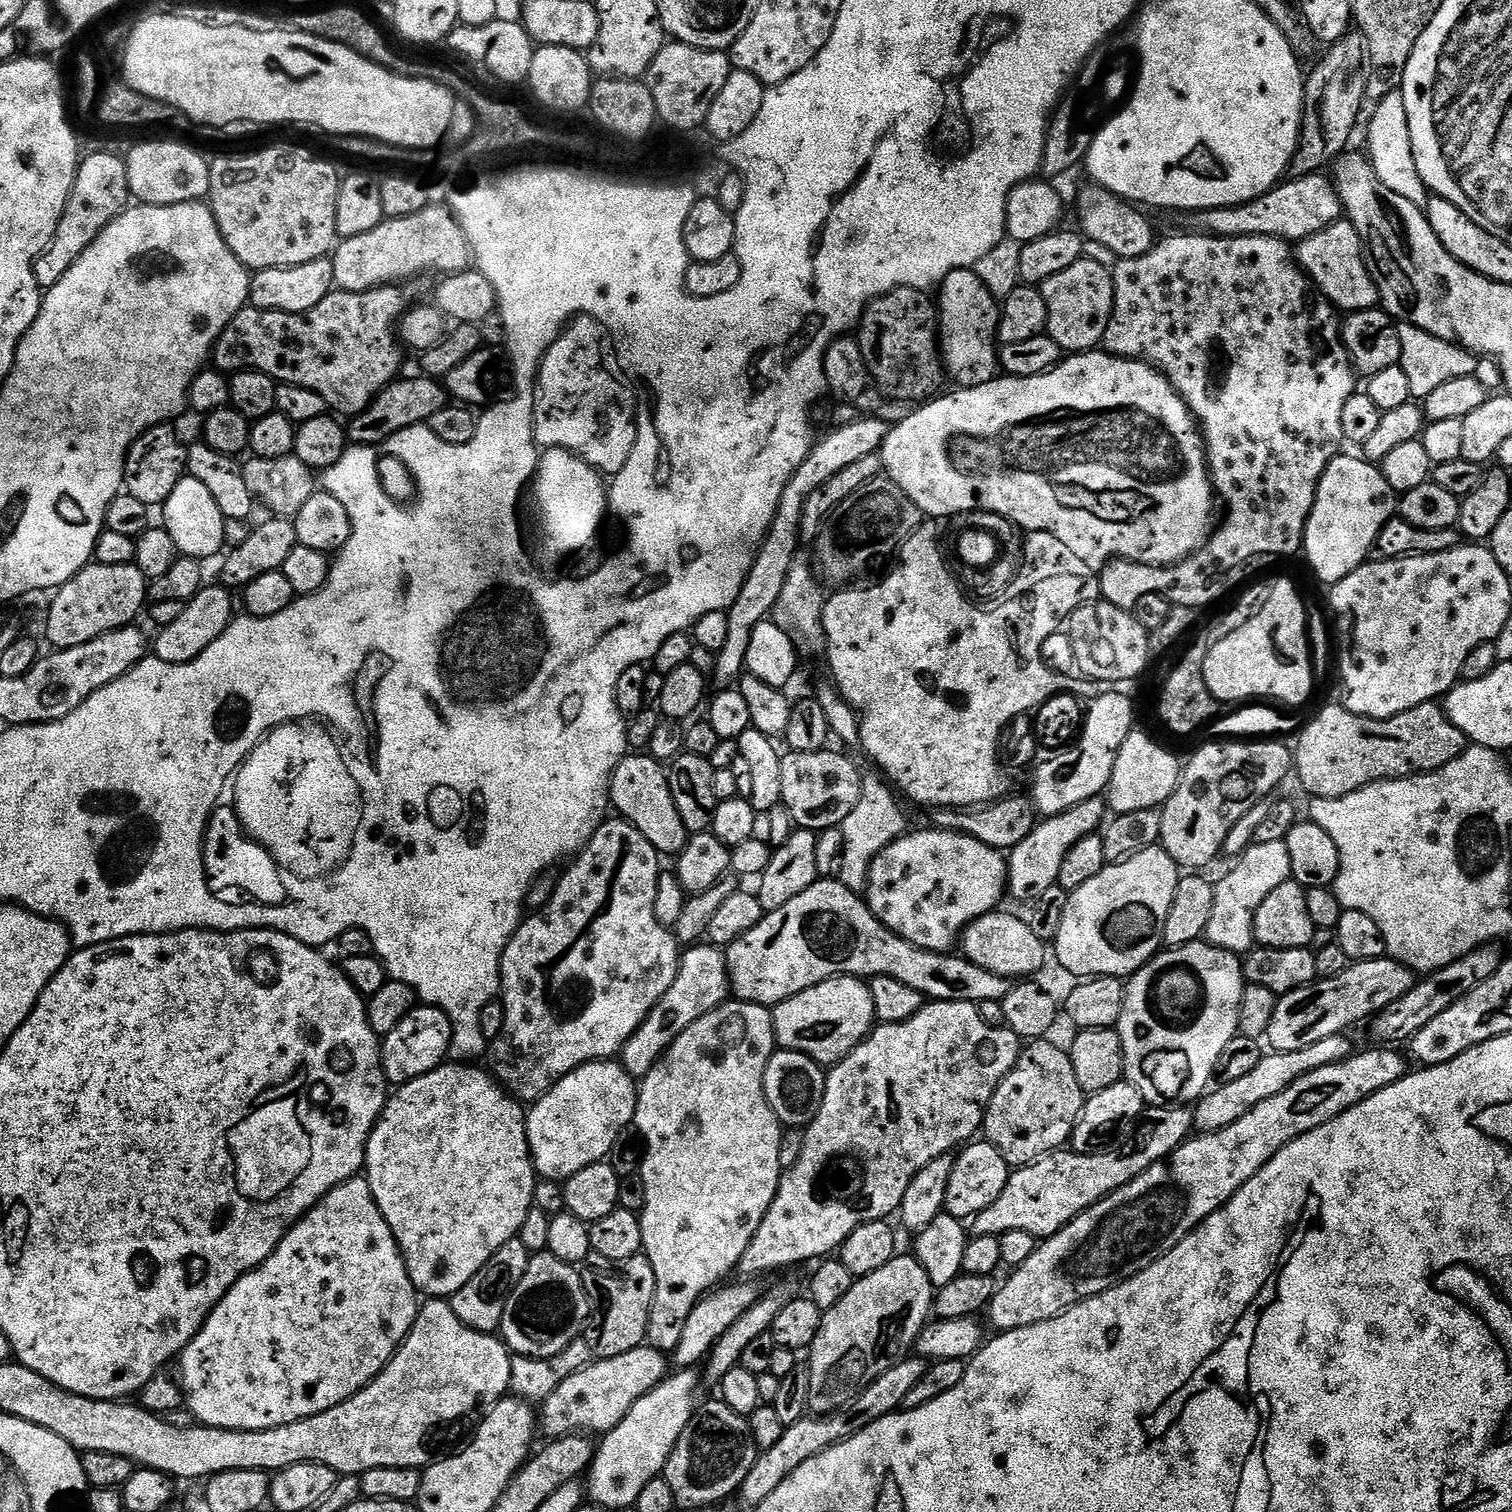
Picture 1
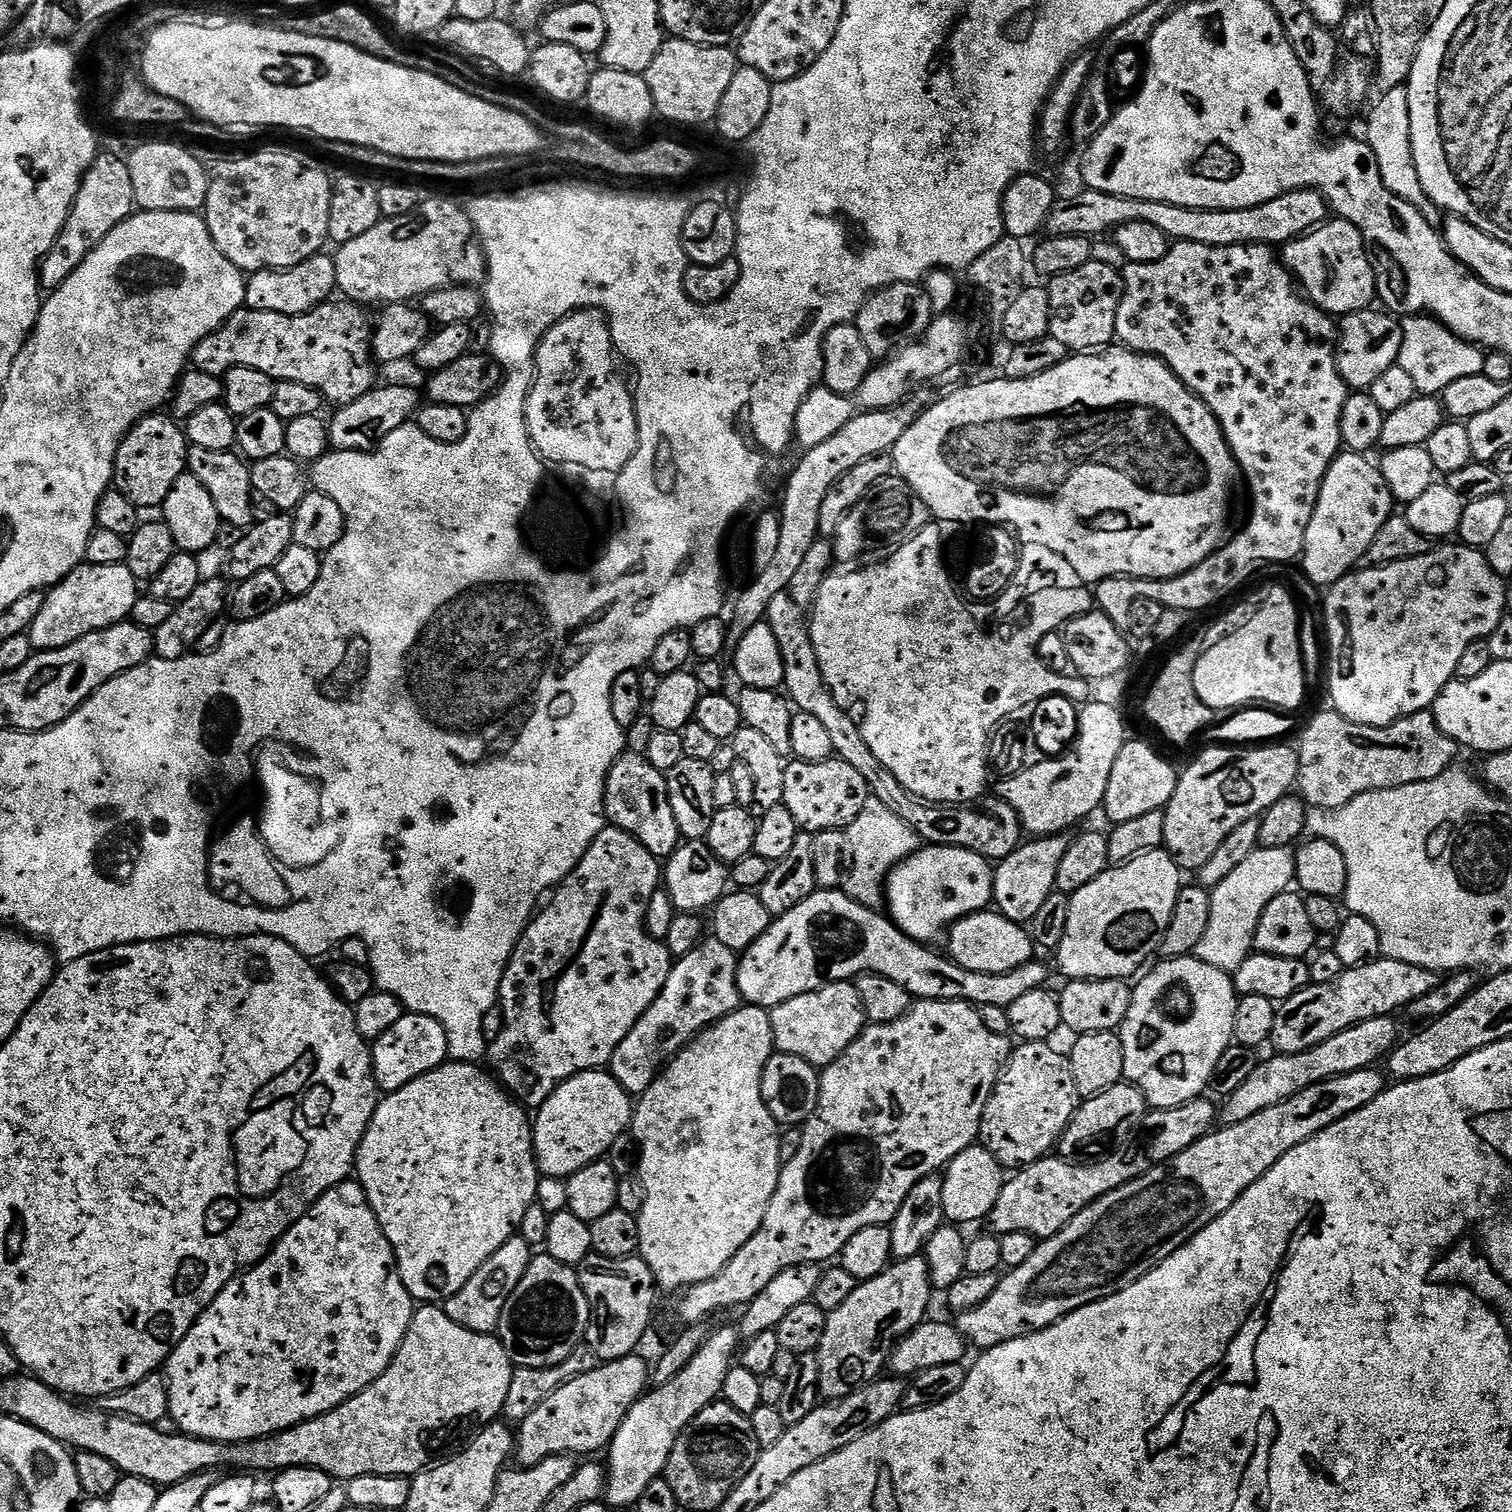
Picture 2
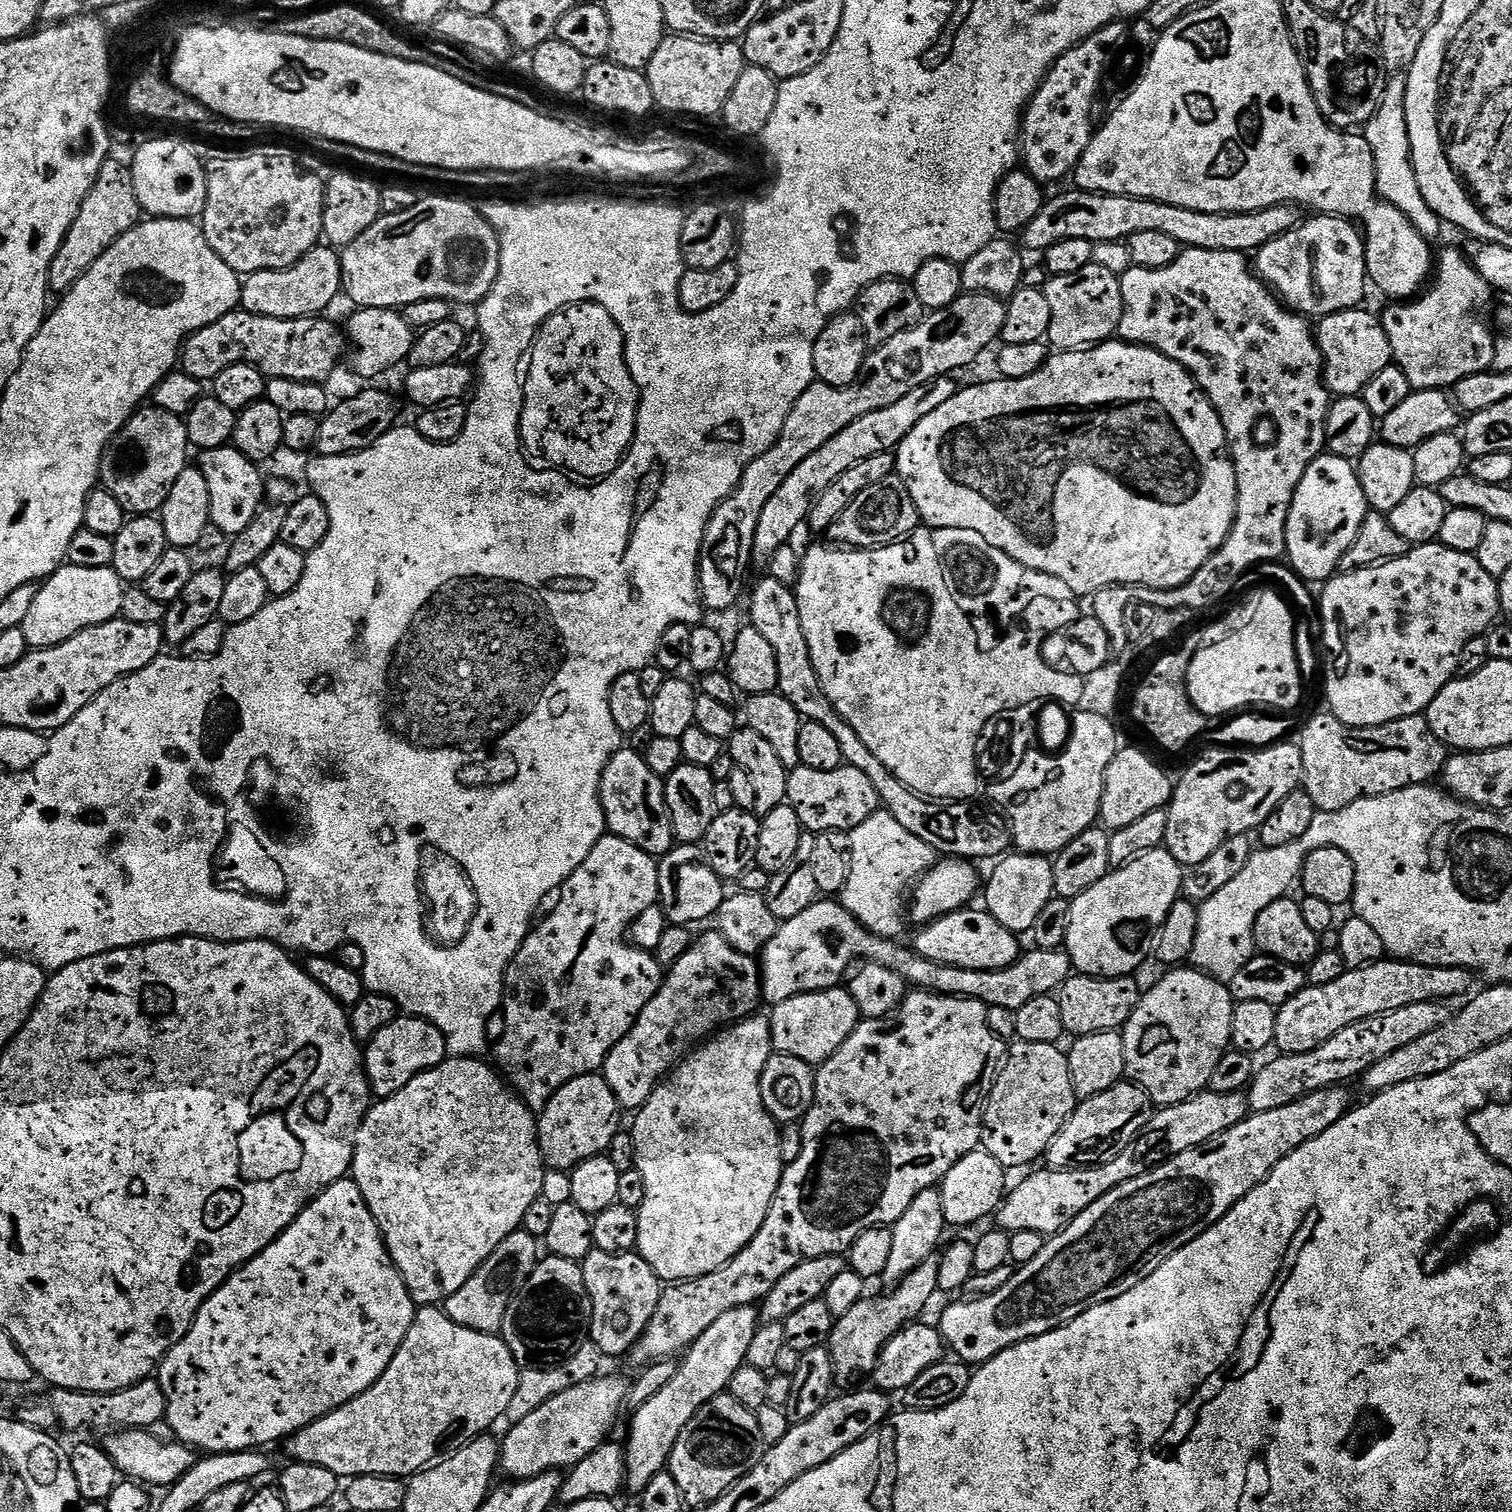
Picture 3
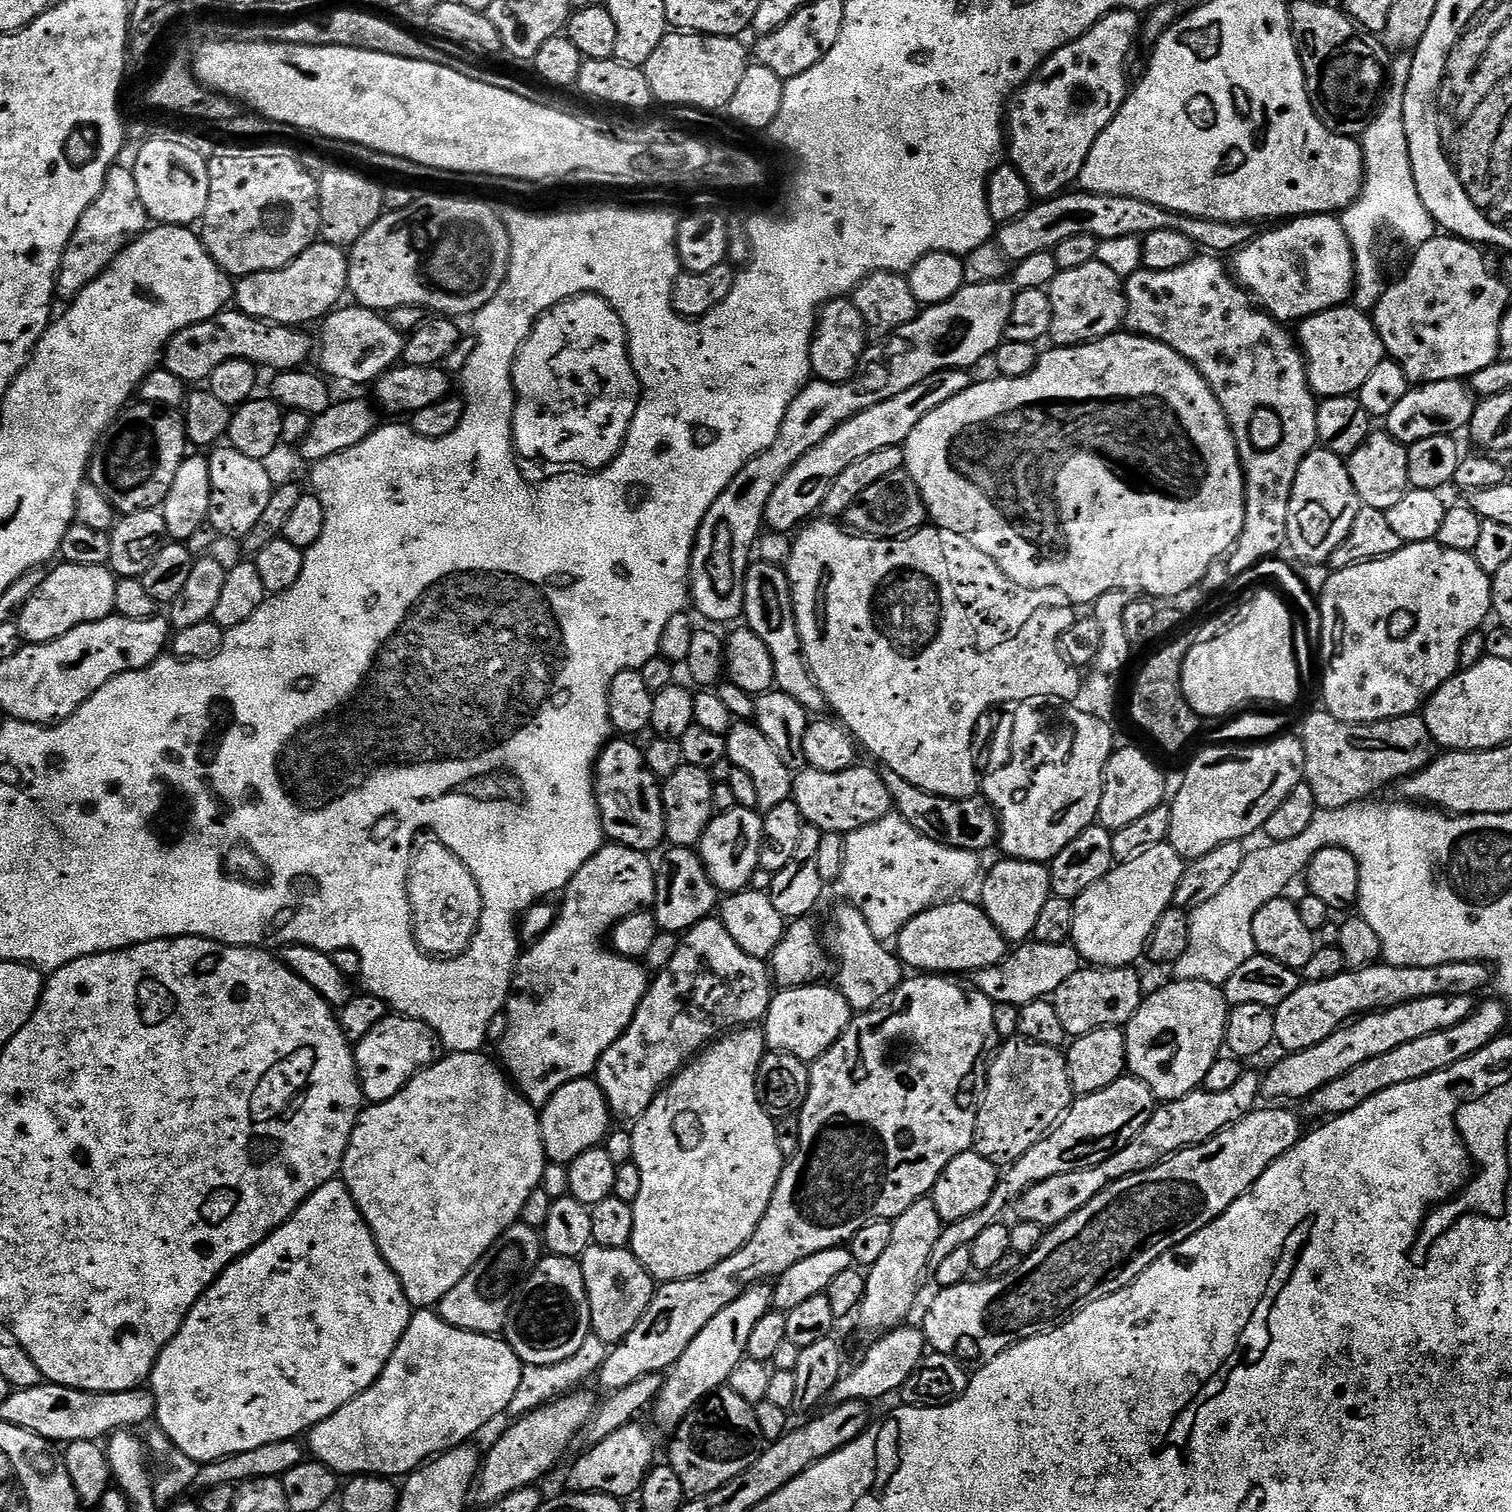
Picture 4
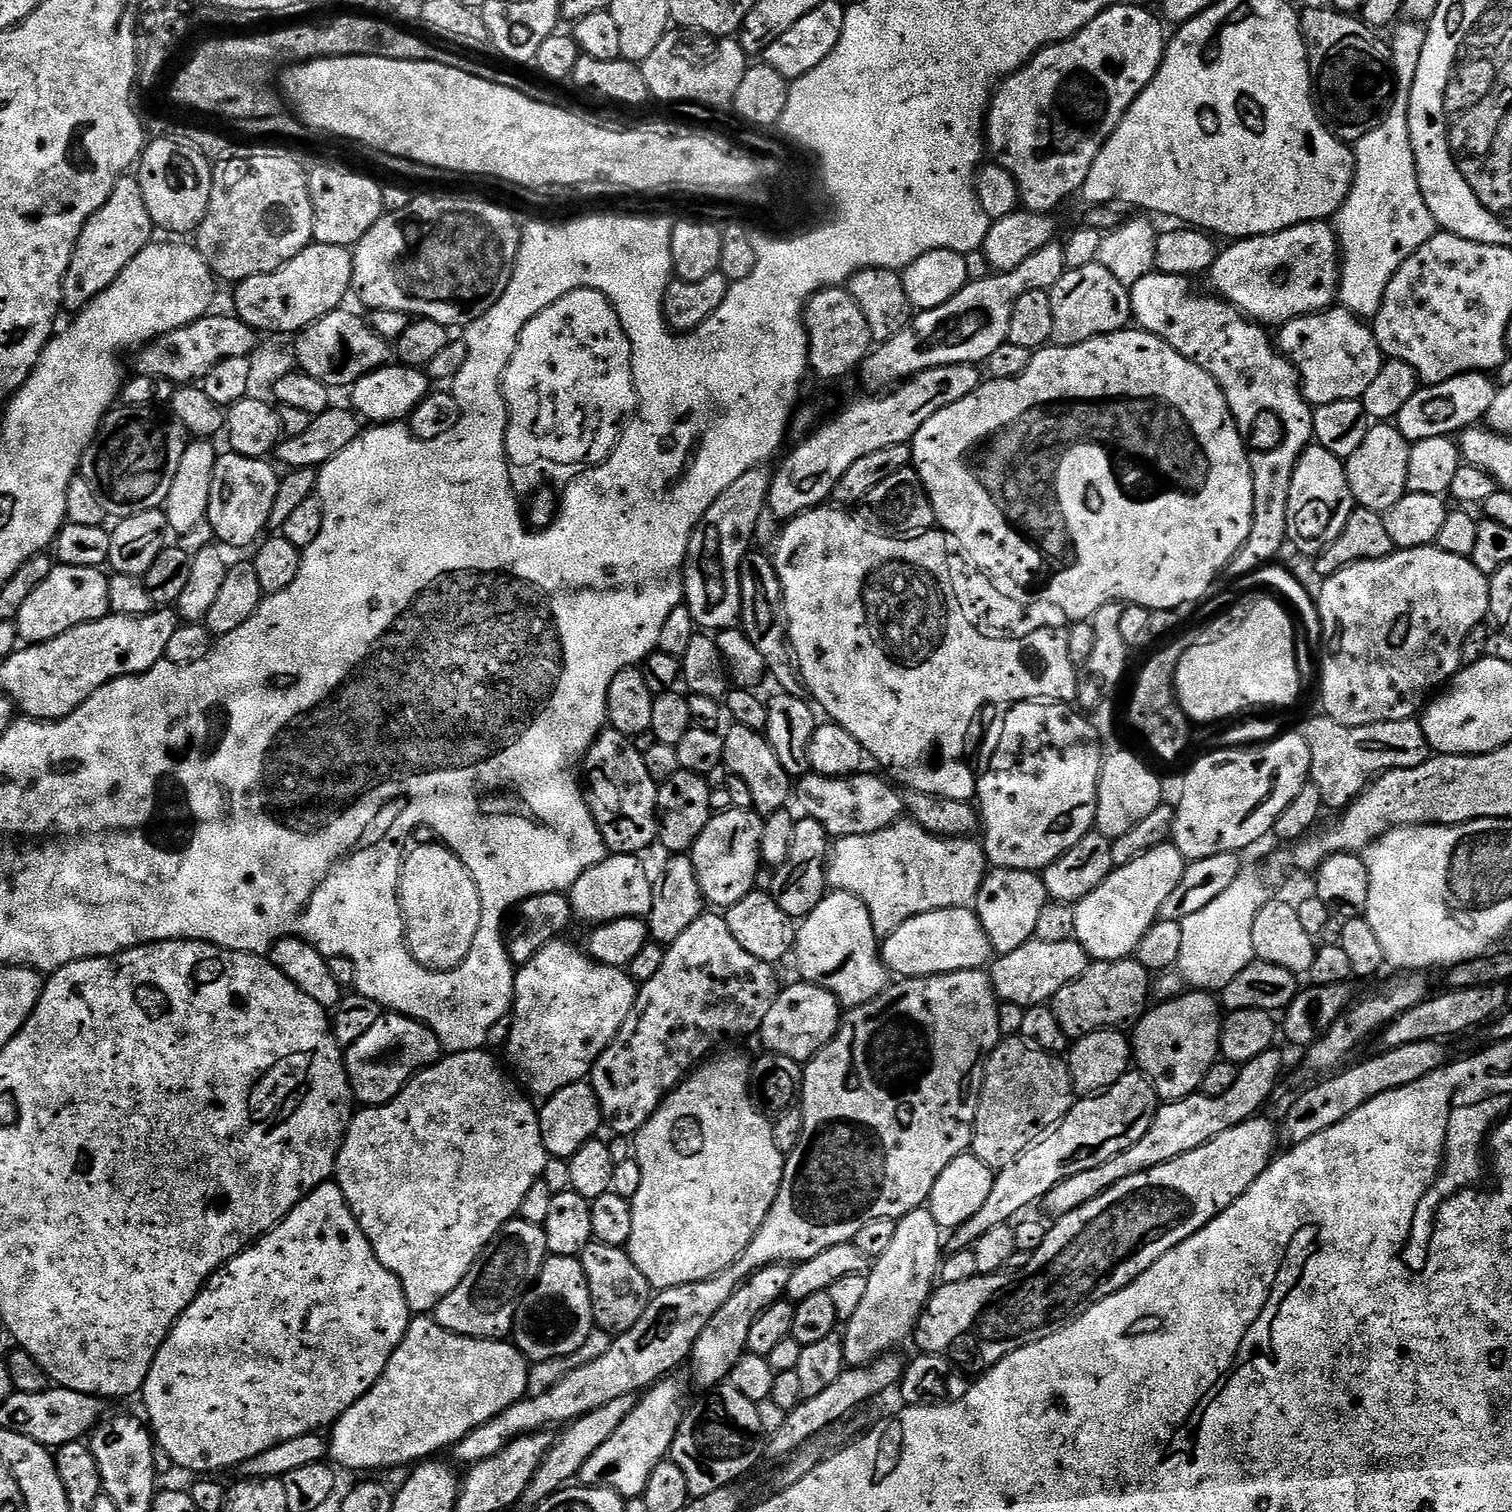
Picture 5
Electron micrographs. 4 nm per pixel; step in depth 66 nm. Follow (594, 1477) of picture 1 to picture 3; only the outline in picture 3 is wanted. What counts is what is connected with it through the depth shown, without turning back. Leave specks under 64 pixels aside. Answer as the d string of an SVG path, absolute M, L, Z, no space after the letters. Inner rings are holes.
M745 1306L726 1310L722 1318L714 1318L714 1323L699 1336L691 1348L683 1353L674 1378L654 1394L645 1404L631 1413L632 1425L628 1428L628 1444L624 1448L624 1482L627 1491L638 1494L654 1478L654 1474L665 1471L668 1459L674 1450L682 1426L694 1418L694 1414L710 1398L725 1391L738 1370L746 1362L746 1350L758 1327L758 1312L755 1307Z

